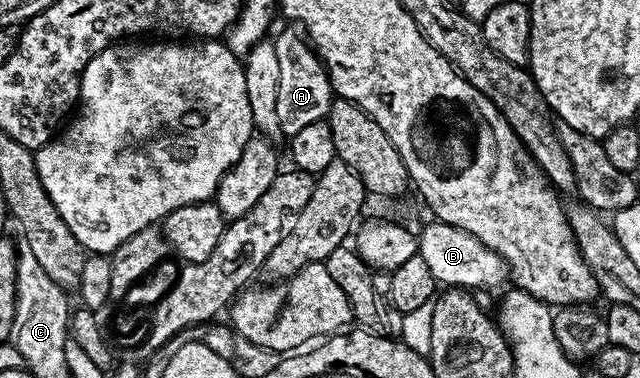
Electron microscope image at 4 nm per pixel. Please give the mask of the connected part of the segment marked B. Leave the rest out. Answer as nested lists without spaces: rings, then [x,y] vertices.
[[[436,219],[430,222],[417,237],[417,252],[442,286],[466,291],[494,291],[507,281],[507,266],[499,254],[459,227],[451,227]]]

